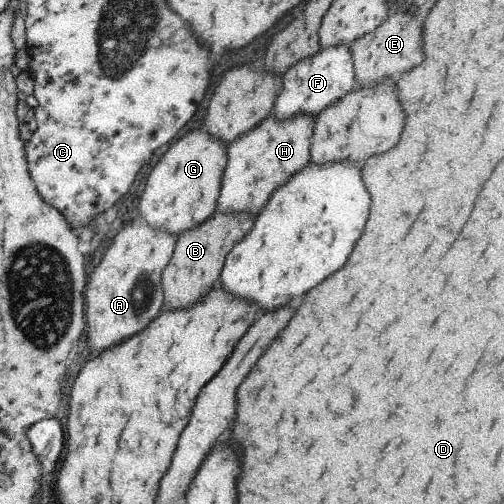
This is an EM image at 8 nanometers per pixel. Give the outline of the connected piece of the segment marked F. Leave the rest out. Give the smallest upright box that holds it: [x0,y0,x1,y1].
[271,44,357,120]

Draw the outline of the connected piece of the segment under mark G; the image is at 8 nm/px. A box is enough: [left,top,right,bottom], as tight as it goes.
[137,130,226,237]

